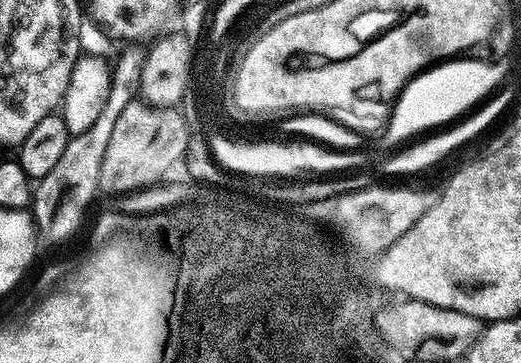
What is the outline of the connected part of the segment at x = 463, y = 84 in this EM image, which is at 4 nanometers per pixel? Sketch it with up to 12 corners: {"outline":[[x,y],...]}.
{"outline":[[447,59],[410,78],[384,126],[398,147],[457,122],[503,68]]}

